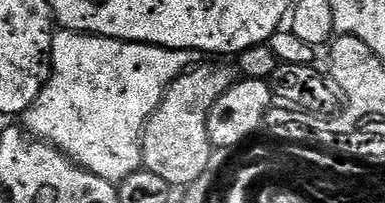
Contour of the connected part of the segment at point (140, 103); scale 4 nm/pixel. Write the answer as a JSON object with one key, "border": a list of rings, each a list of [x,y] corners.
{"border":[[[58,30],[53,36],[53,71],[45,88],[25,111],[24,126],[28,134],[62,151],[78,167],[87,169],[111,184],[142,170],[141,138],[145,122],[159,109],[167,89],[180,75],[202,62],[199,51],[167,49],[146,43],[128,43],[102,35],[85,35],[81,31]]]}

